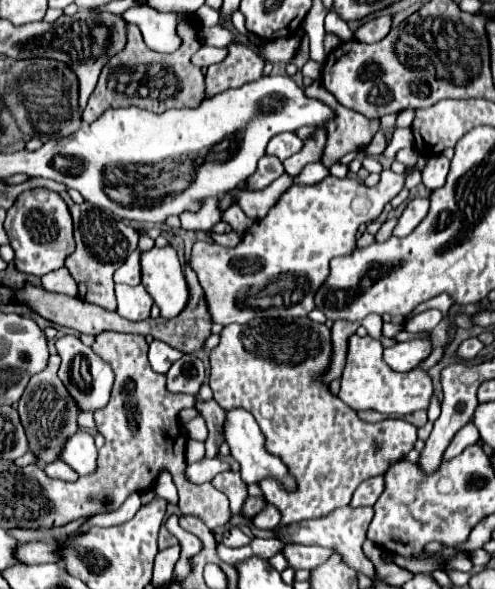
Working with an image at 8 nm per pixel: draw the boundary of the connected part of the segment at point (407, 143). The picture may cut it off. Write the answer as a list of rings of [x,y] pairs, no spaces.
[[[395,129],[391,143],[387,145],[387,149],[381,153],[387,159],[393,159],[395,153],[403,147],[411,147],[413,145],[413,137],[411,137],[411,129]]]

